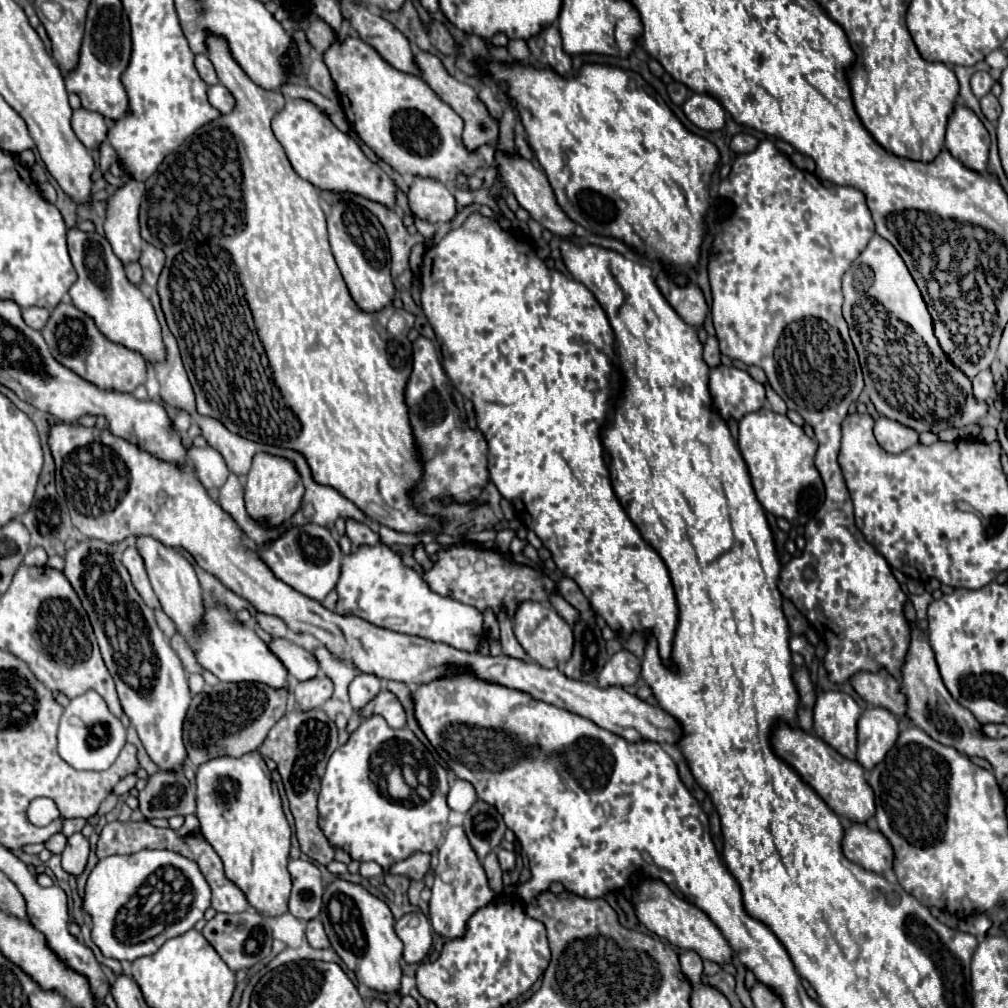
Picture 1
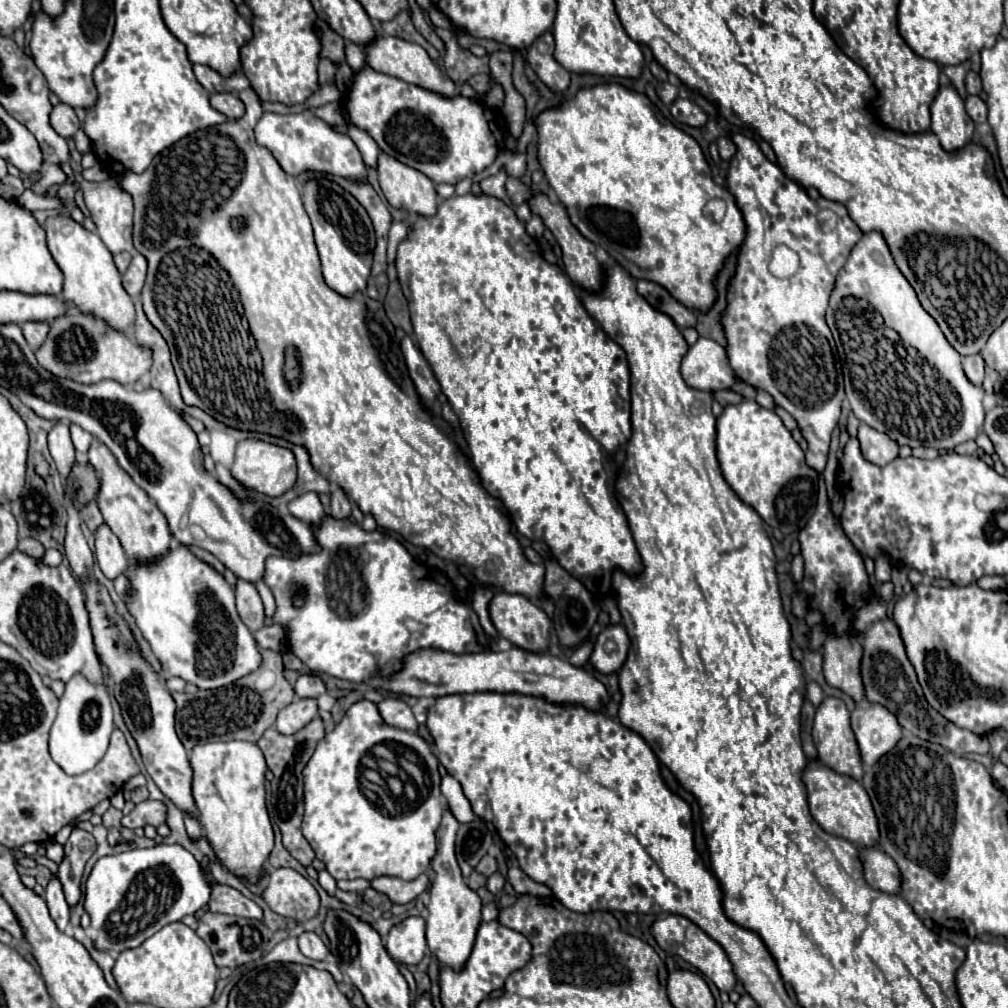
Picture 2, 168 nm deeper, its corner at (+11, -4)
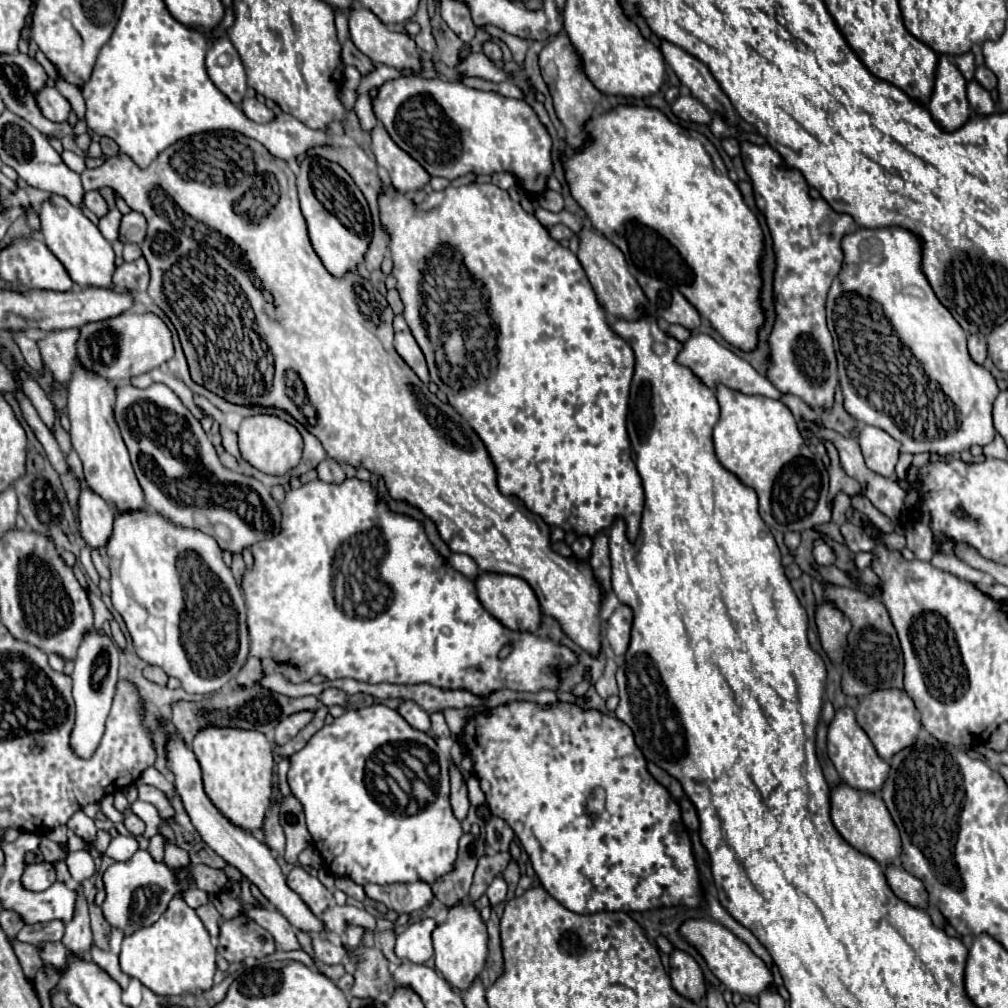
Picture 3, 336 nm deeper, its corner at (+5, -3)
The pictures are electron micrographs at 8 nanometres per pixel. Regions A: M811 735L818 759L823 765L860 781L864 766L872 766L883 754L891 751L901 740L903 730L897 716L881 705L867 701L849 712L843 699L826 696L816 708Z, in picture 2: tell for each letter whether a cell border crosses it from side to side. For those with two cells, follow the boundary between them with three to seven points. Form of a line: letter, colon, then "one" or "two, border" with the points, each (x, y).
A: two, border (850, 712), (849, 726), (854, 734), (858, 755), (863, 766)

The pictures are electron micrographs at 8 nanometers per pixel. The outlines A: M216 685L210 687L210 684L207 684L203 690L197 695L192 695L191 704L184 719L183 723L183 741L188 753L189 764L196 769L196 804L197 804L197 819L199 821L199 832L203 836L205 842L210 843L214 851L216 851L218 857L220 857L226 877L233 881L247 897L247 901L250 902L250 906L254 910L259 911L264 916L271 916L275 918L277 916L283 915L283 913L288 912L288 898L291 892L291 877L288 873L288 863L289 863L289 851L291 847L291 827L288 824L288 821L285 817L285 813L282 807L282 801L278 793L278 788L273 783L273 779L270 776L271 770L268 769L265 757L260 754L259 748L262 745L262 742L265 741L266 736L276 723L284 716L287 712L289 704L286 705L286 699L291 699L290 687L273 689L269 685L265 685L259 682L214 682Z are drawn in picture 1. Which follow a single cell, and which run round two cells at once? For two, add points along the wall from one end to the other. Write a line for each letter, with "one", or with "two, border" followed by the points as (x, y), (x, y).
A: two, border (258, 750), (245, 752), (240, 756), (220, 755), (209, 758), (196, 769)

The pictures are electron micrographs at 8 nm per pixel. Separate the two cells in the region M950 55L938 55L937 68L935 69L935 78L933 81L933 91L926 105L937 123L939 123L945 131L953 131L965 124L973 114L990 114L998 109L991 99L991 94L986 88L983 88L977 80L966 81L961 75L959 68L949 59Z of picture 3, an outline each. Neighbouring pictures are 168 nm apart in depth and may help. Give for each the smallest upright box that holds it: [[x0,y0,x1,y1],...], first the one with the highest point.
[[926,55,973,131],[966,79,998,115]]

